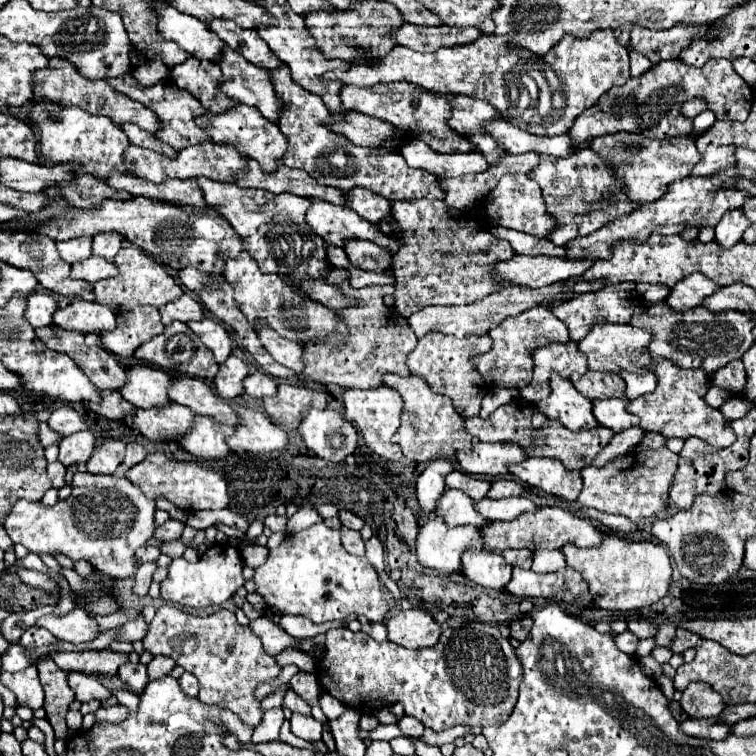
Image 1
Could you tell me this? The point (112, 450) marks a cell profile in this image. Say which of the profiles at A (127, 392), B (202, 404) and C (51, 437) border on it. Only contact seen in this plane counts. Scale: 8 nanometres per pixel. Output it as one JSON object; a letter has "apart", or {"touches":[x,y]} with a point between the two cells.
{"A":"apart","B":"apart","C":"apart"}

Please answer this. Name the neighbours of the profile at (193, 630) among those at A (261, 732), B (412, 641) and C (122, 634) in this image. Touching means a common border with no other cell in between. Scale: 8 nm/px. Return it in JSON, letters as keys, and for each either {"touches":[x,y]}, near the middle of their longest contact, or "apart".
{"A":{"touches":[259,721]},"B":"apart","C":{"touches":[146,632]}}

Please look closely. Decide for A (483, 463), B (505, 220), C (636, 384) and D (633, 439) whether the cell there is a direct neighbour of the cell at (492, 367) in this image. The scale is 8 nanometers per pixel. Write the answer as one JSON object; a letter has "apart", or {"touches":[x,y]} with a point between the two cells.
{"A":"apart","B":"apart","C":"apart","D":"apart"}

